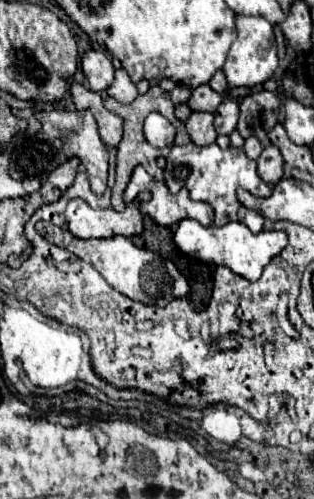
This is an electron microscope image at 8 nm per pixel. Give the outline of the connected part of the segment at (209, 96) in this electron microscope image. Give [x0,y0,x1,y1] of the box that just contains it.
[187,85,223,113]

